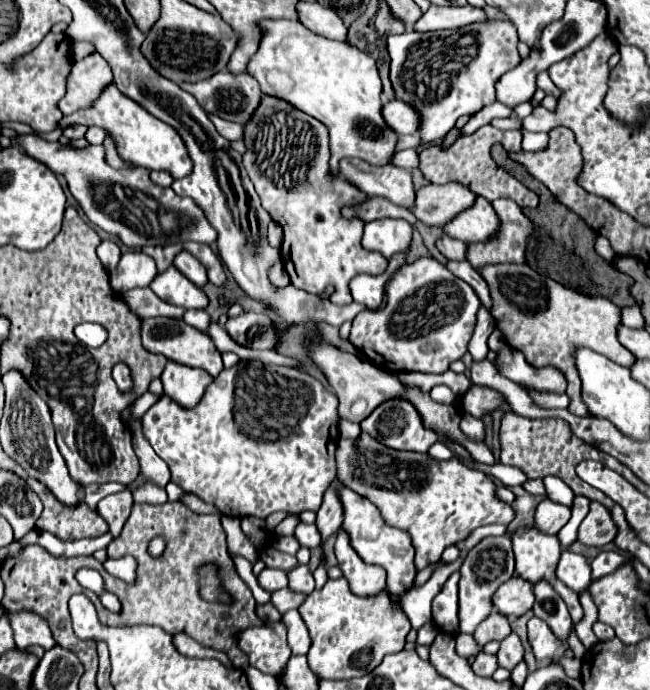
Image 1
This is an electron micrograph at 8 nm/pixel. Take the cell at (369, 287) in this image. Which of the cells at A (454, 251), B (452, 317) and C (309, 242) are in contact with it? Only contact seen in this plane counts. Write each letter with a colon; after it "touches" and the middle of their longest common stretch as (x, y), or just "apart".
A: apart
B: touches (388, 279)
C: touches (352, 279)

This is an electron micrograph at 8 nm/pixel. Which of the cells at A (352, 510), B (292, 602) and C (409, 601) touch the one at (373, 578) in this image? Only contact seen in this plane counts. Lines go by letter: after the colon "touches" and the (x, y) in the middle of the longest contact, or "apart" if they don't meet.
A: touches (362, 559)
B: apart
C: apart

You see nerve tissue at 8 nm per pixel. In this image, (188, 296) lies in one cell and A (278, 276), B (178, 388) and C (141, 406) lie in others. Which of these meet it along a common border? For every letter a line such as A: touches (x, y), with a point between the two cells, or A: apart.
A: apart
B: apart
C: apart

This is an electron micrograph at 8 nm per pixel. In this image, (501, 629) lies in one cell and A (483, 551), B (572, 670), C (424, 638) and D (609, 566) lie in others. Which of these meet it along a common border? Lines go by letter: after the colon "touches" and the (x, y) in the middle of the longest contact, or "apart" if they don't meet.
A: touches (482, 620)
B: apart
C: apart
D: apart

